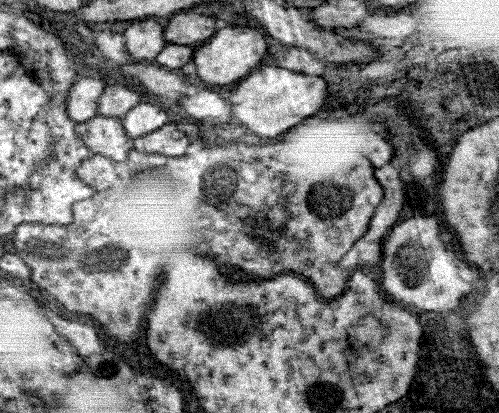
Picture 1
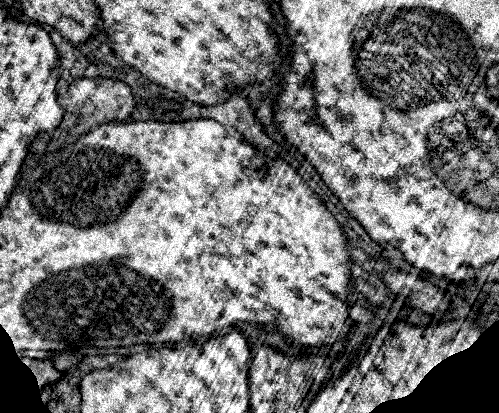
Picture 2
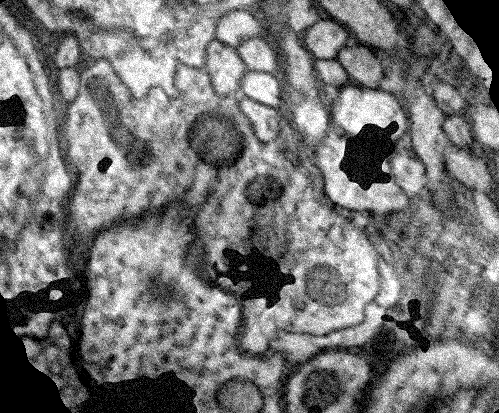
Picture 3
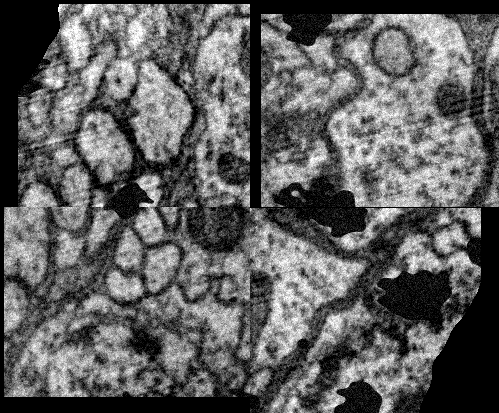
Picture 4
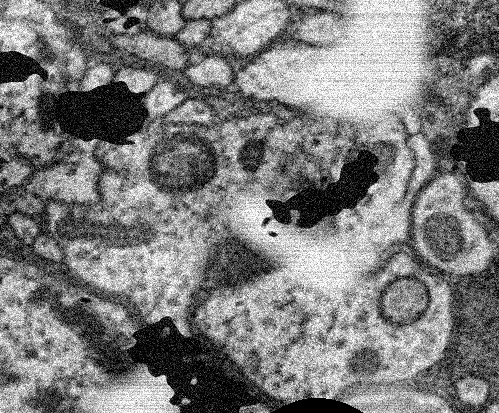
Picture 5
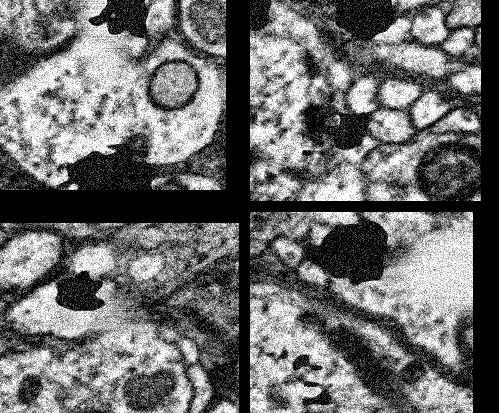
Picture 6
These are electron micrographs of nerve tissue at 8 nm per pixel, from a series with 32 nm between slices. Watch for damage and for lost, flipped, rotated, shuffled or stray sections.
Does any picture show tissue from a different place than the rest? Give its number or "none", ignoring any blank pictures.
2

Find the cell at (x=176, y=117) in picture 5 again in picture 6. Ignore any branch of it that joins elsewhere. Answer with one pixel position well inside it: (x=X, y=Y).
(x=462, y=120)

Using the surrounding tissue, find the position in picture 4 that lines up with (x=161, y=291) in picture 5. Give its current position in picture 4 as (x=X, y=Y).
(x=318, y=277)

